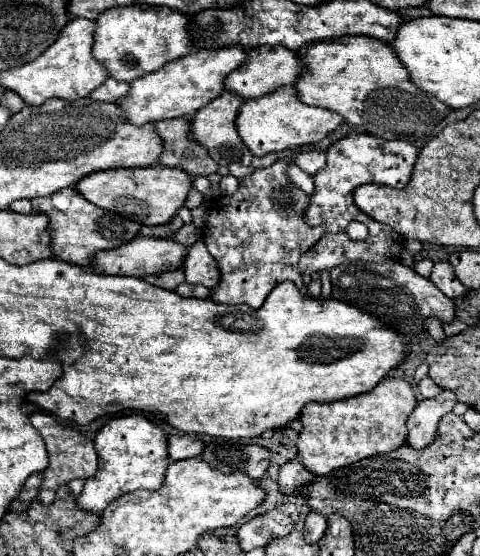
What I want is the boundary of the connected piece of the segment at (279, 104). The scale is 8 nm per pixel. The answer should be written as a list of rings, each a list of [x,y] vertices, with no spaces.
[[[292,85],[280,87],[280,89],[272,91],[270,95],[262,95],[258,99],[248,99],[242,105],[240,115],[236,119],[242,141],[252,151],[252,155],[258,155],[258,157],[262,157],[266,153],[278,153],[278,151],[302,147],[302,145],[316,145],[328,133],[336,131],[344,123],[346,121],[342,121],[342,117],[338,113],[332,113],[322,107],[304,105],[298,99]]]

